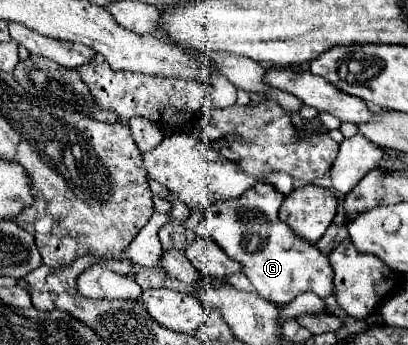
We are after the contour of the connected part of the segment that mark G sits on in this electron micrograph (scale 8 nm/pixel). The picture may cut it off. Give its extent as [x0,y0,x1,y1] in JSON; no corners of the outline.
[182,182,332,304]

